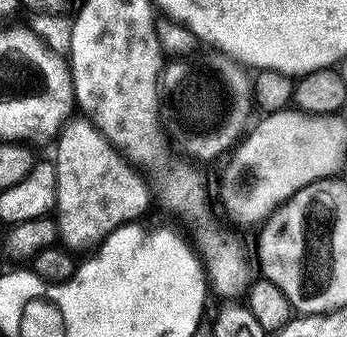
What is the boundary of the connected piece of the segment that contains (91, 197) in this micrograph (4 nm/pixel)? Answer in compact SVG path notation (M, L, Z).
M77 116L66 122L55 145L57 158L52 159L57 173L55 225L60 245L66 251L92 251L115 228L136 223L149 202L151 206L150 189L148 192L136 174L138 171L110 145L88 117Z

